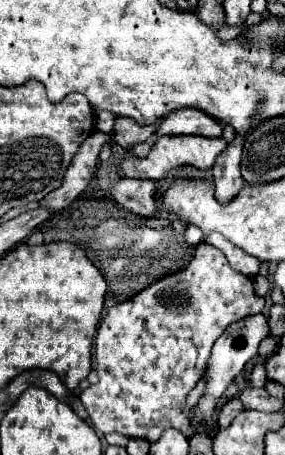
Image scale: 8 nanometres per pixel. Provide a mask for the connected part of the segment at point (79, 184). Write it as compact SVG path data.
M101 131L91 133L79 147L79 155L75 155L71 167L67 169L63 185L55 193L47 195L47 199L43 199L41 205L51 207L53 211L67 207L89 185L95 173L99 151L105 143L111 143L111 141L113 141L113 133L101 133Z

